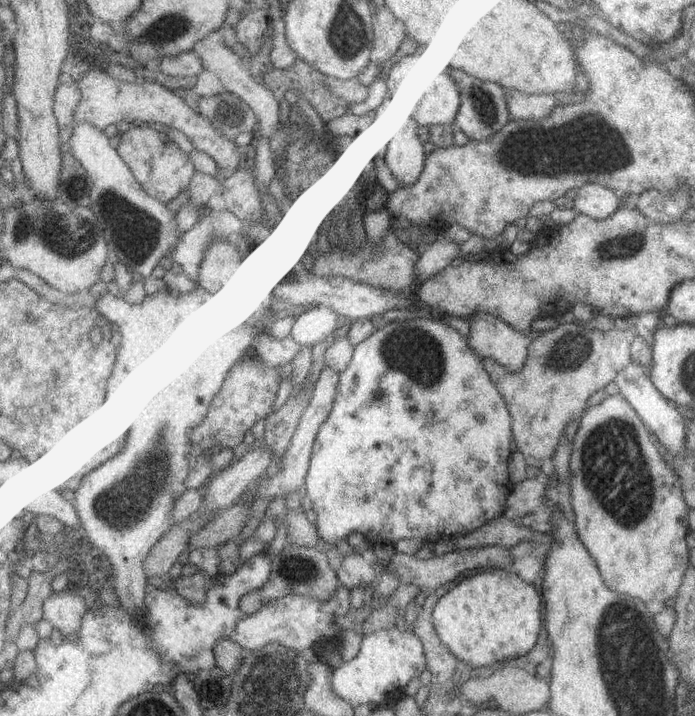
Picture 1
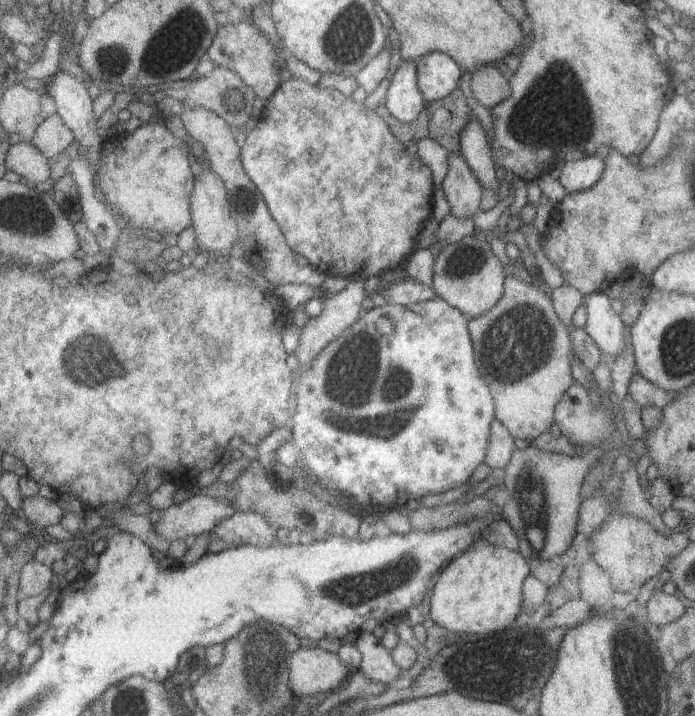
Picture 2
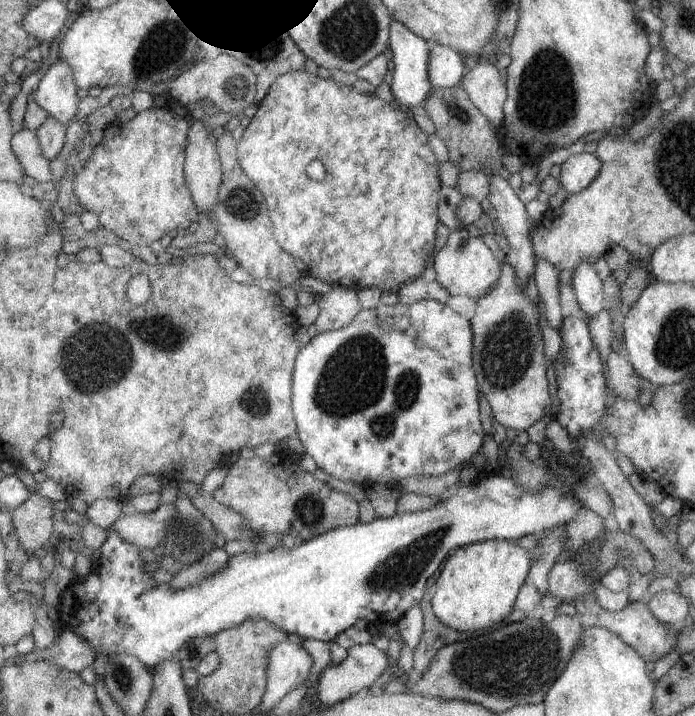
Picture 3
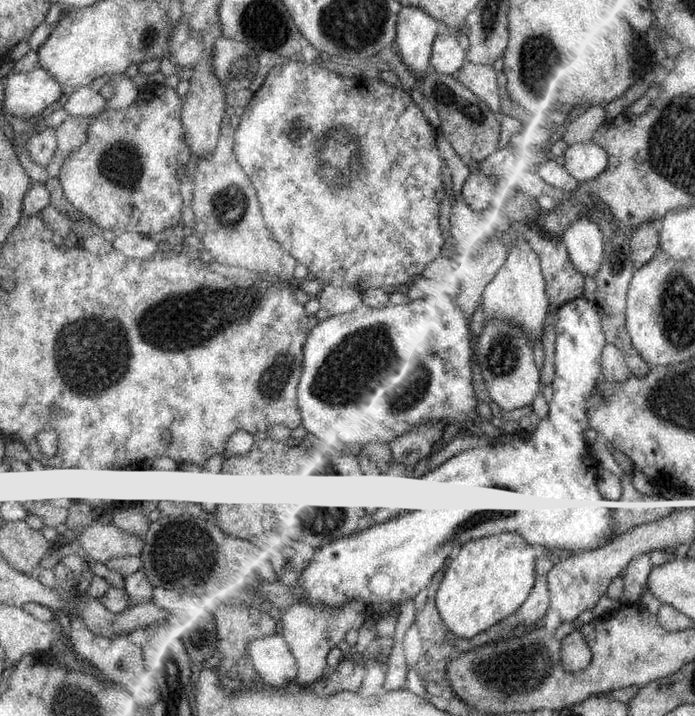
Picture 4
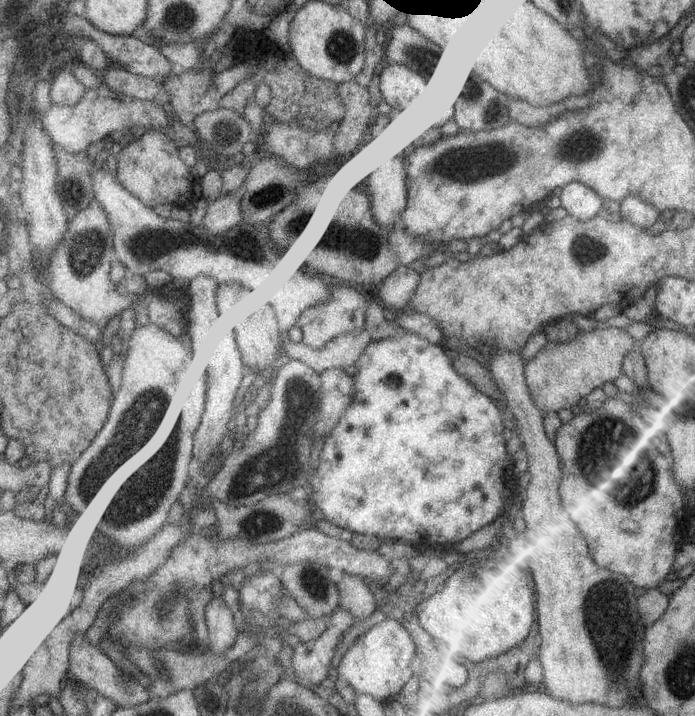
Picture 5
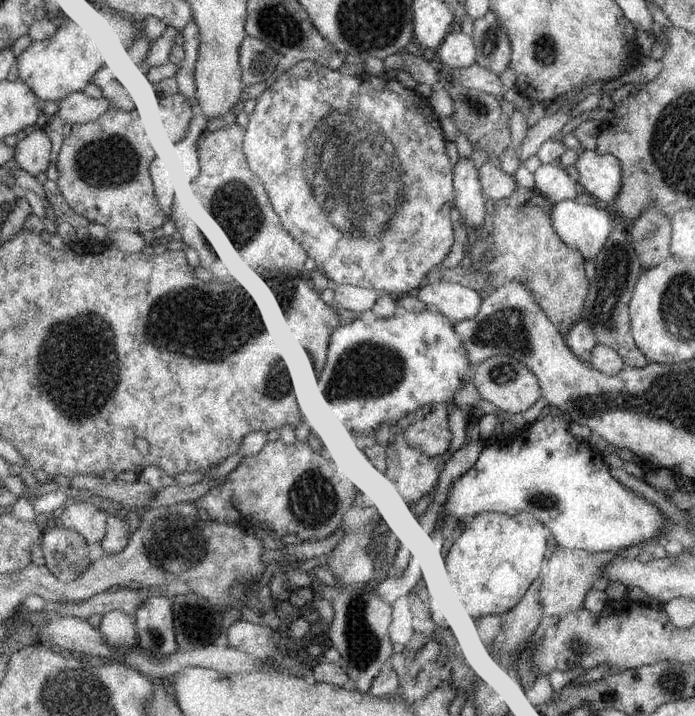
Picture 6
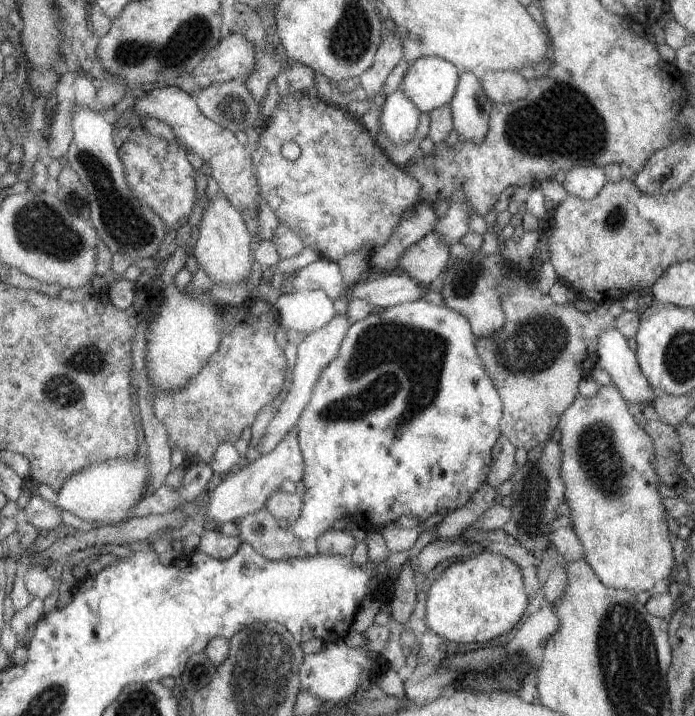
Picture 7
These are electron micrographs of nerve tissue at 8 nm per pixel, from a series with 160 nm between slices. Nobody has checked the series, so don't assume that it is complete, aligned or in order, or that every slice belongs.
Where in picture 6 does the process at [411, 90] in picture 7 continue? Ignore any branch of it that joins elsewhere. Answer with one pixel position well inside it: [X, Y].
[458, 51]

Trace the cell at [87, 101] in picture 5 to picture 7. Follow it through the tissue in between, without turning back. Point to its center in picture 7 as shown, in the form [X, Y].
[233, 172]

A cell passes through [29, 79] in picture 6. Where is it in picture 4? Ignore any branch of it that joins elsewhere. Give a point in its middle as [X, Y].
[104, 39]

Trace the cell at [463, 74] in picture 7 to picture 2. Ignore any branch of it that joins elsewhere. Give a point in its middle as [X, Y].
[473, 146]

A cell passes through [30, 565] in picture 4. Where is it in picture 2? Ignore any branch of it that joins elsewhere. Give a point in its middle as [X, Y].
[41, 513]

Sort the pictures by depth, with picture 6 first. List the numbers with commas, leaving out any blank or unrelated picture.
6, 4, 3, 2, 7, 1, 5

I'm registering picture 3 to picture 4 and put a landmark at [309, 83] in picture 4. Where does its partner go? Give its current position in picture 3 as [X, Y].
[312, 91]

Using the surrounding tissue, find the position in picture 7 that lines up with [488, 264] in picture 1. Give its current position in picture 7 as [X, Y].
[479, 255]

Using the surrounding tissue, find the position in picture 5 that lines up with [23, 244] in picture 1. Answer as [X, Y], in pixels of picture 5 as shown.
[22, 252]

